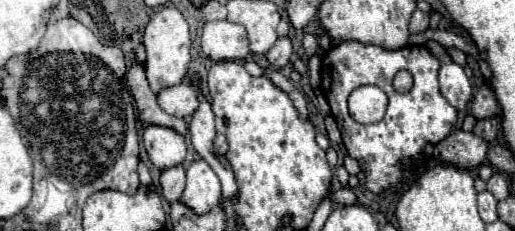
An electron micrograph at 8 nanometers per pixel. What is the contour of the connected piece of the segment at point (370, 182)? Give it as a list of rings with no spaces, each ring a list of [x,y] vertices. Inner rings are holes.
[[[343,41],[323,55],[321,89],[343,135],[343,145],[349,157],[359,161],[365,173],[365,185],[371,193],[381,193],[395,187],[403,177],[403,159],[423,159],[423,149],[427,143],[439,143],[455,129],[457,111],[445,101],[439,91],[439,67],[439,59],[425,45],[407,45],[397,51],[387,51],[377,45]],[[401,69],[413,75],[413,87],[407,93],[397,93],[393,89],[393,77]],[[363,85],[377,85],[389,97],[385,117],[375,125],[355,123],[347,111],[347,97],[353,89]]]

